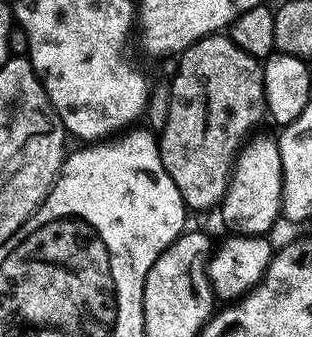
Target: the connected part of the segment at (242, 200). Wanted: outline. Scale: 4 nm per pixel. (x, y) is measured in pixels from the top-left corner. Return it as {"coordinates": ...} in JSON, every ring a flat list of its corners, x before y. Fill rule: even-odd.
{"coordinates":[[254,137,242,145,237,161,233,163,233,172,229,179,229,187,221,199,219,213,221,218,230,226,230,231,250,236,265,236,269,229,276,224,281,213,281,147,269,138]]}

